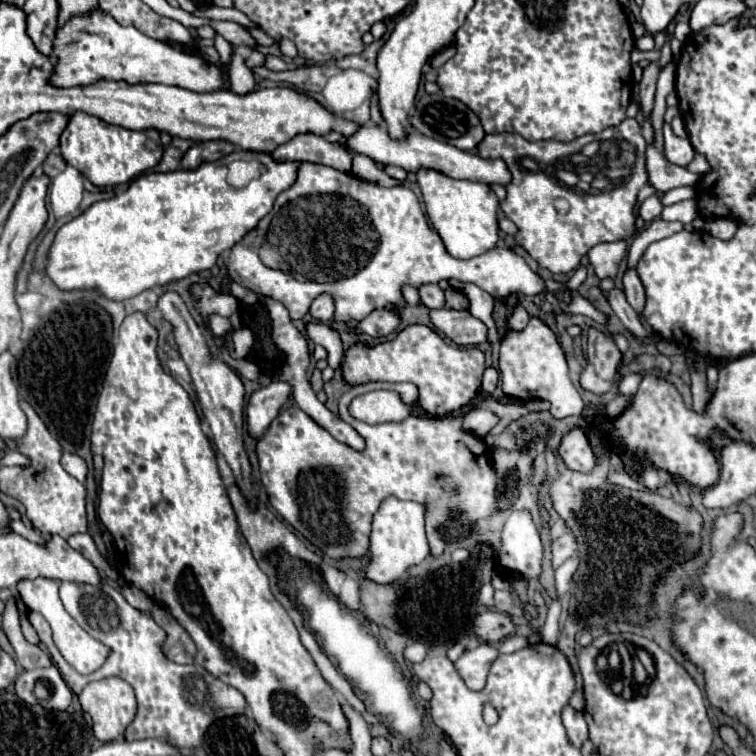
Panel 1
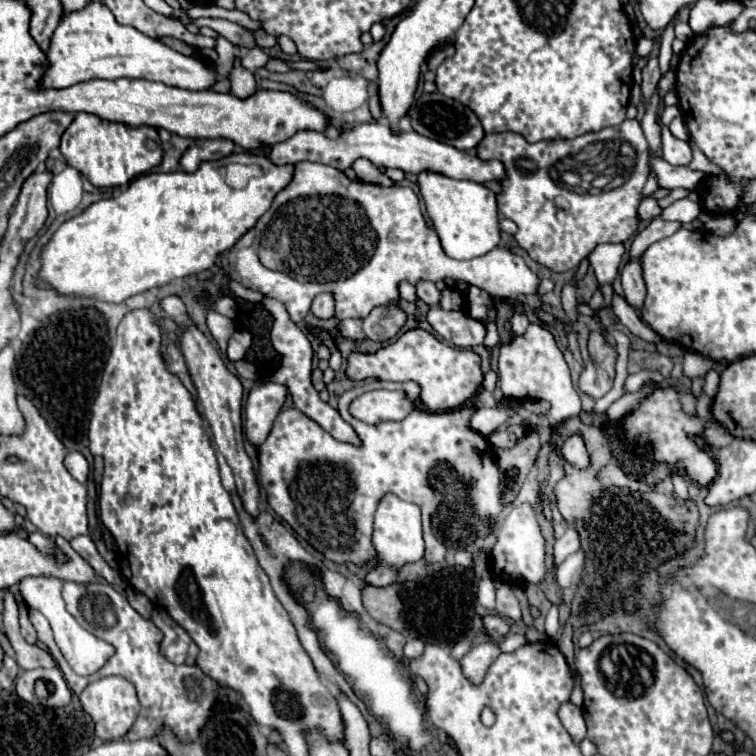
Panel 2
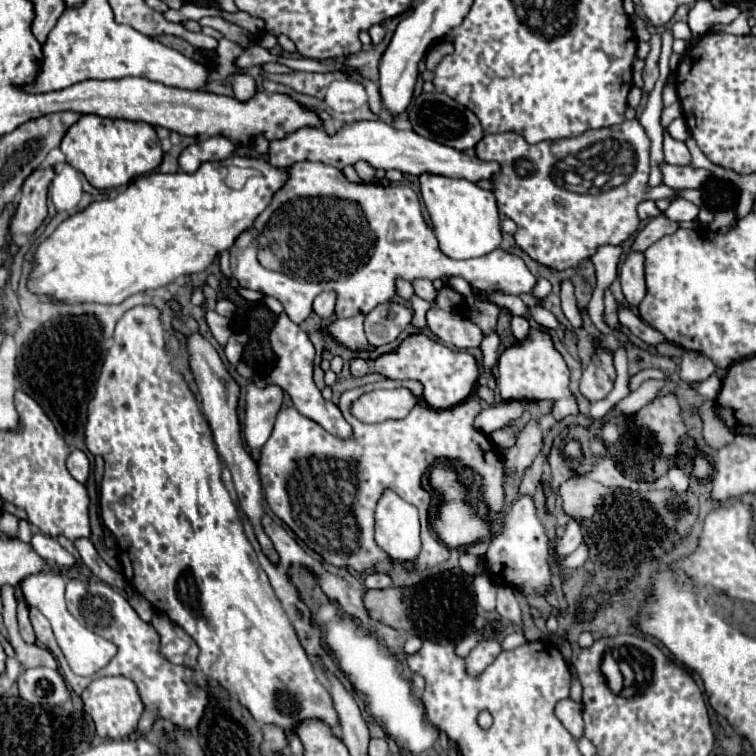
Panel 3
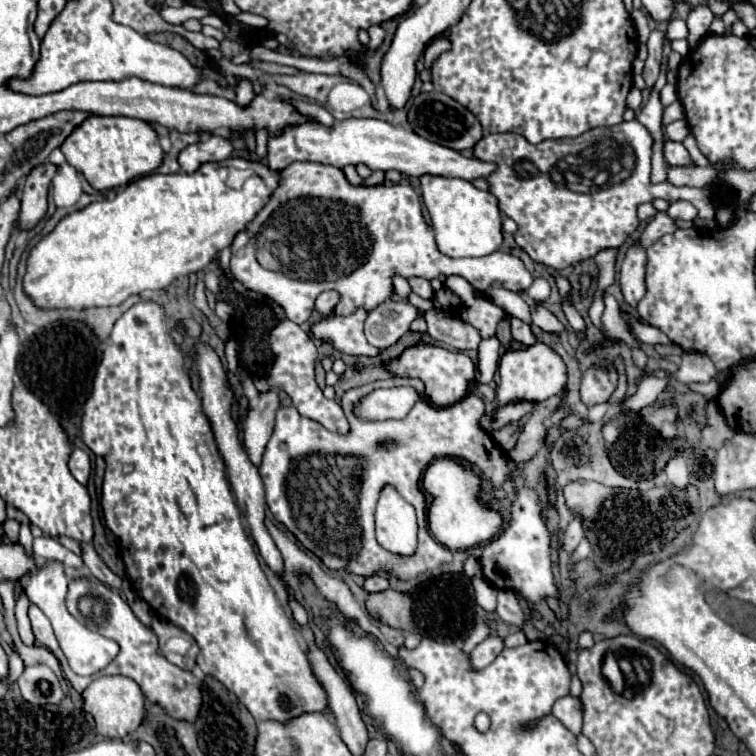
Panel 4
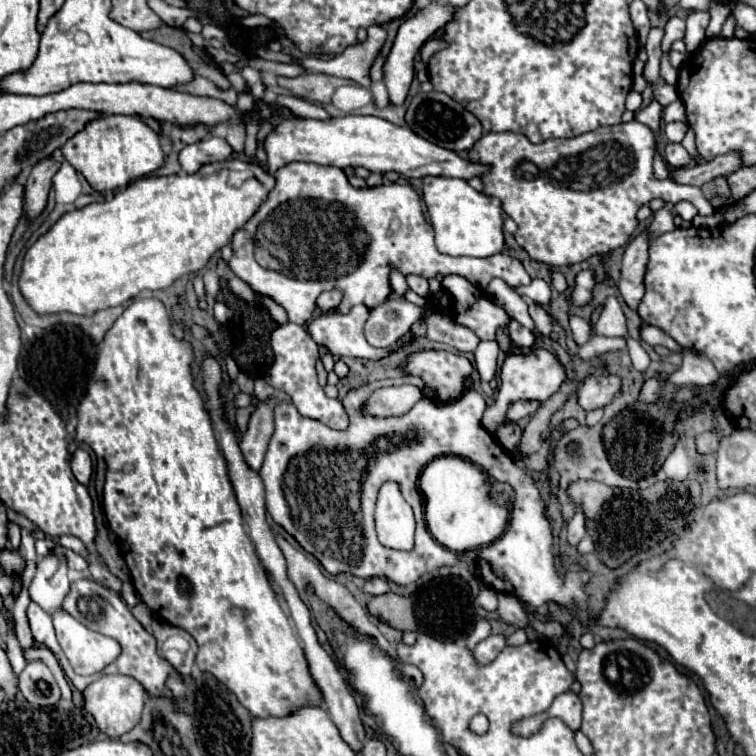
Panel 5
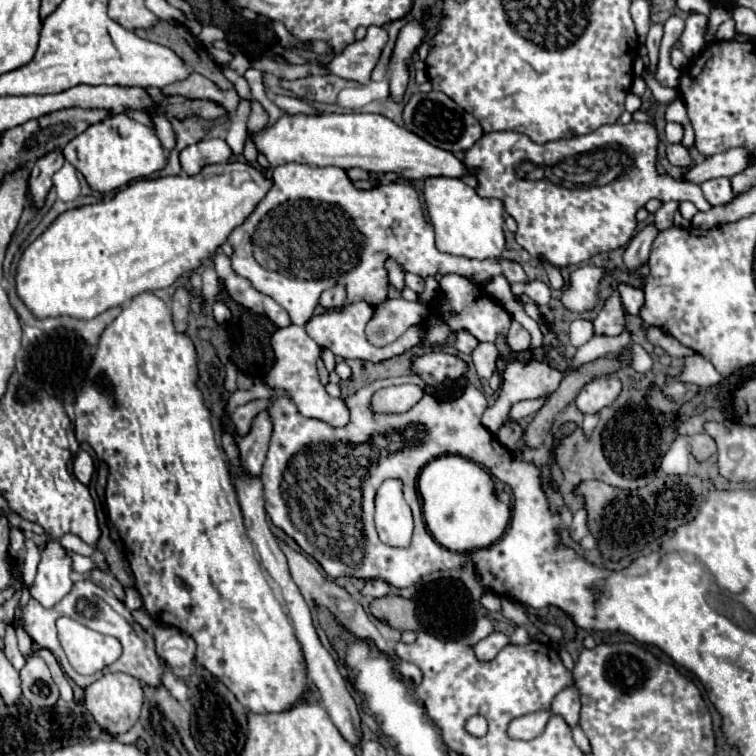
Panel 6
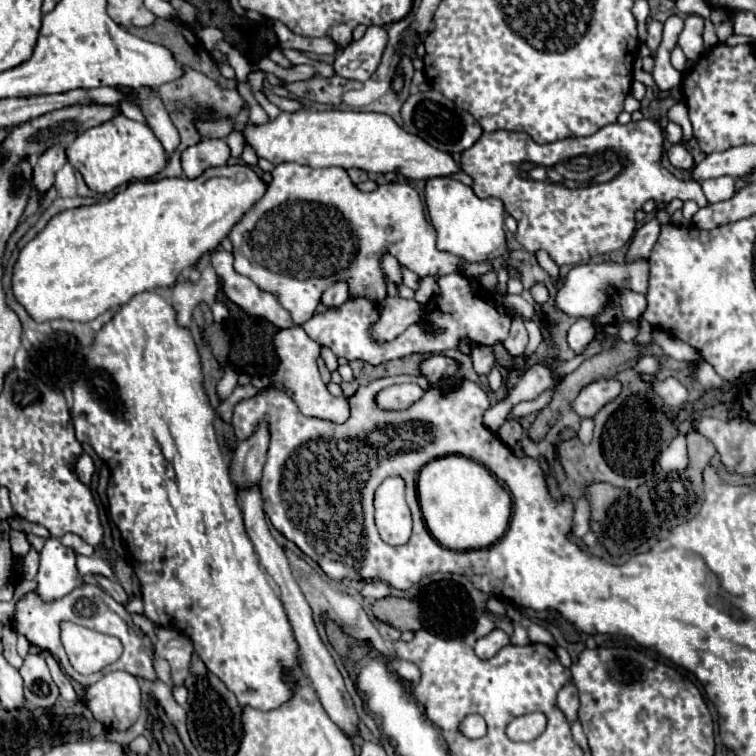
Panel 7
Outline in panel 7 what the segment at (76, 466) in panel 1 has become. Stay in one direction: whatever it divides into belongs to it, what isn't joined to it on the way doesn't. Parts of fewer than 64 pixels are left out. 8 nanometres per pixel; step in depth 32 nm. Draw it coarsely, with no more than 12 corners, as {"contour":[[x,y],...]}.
{"contour":[[86,452],[76,460],[80,482],[90,484],[94,462]]}

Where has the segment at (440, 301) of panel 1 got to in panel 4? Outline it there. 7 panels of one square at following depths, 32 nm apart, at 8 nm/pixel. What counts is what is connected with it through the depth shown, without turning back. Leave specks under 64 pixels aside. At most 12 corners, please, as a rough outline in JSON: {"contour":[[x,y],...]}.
{"contour":[[410,278],[418,296],[432,300],[434,290],[424,278]]}

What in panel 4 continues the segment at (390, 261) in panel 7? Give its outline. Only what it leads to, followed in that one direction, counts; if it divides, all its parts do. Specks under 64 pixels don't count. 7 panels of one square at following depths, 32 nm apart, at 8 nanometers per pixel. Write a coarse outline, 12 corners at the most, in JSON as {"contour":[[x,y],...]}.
{"contour":[[394,276],[394,292],[406,300],[412,288],[406,278]]}

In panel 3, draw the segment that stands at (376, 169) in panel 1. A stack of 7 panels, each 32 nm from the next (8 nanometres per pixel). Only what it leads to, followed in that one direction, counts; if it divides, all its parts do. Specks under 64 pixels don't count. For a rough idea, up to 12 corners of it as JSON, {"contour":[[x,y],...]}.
{"contour":[[364,160],[354,164],[354,170],[364,182],[376,178],[376,170]]}

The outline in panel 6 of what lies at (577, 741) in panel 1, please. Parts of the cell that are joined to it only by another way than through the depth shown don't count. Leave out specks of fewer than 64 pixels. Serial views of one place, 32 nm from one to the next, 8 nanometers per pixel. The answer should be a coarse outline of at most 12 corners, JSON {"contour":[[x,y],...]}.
{"contour":[[574,686],[554,698],[548,712],[562,716],[570,728],[580,722],[578,690]]}

